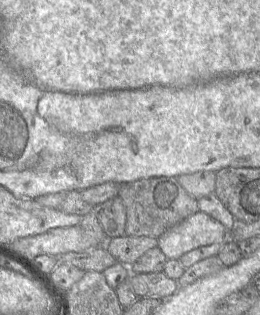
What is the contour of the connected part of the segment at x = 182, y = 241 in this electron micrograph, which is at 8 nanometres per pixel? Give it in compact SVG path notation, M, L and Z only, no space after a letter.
M199 210L160 235L157 246L167 259L179 260L193 249L227 239L225 226Z

